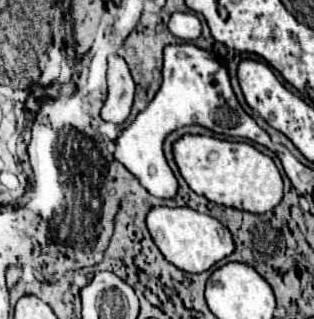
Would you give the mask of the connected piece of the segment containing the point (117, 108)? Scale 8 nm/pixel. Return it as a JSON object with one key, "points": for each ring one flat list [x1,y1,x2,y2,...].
{"points":[[109,56,109,94,101,108,101,118,111,124,123,124,131,112,135,82,129,74,127,62,121,56]]}

